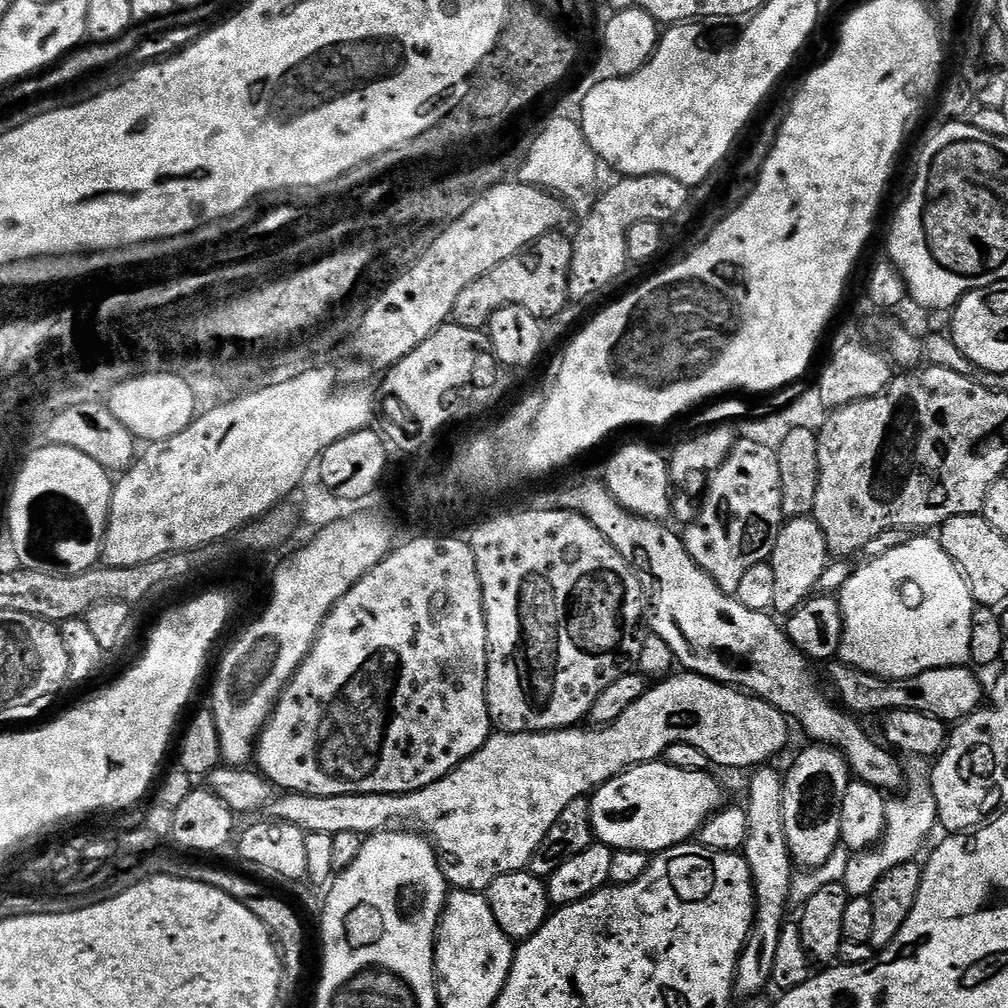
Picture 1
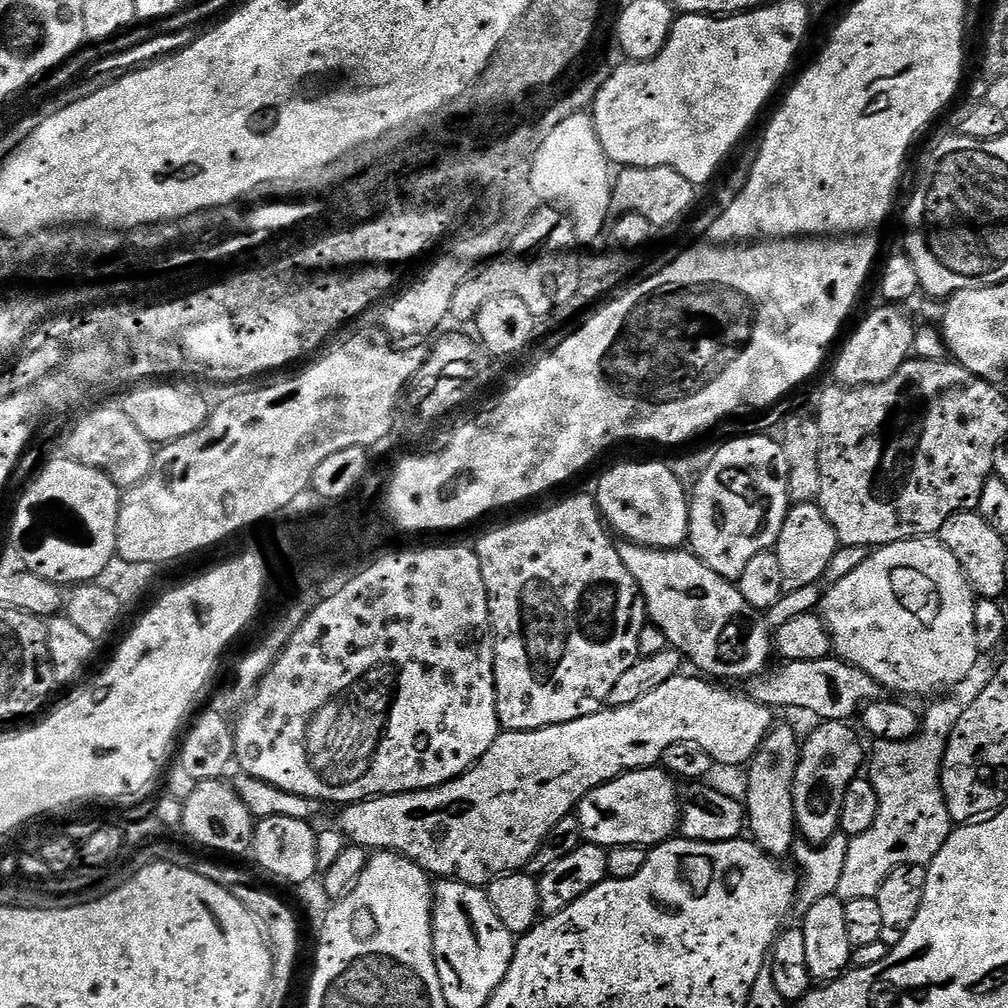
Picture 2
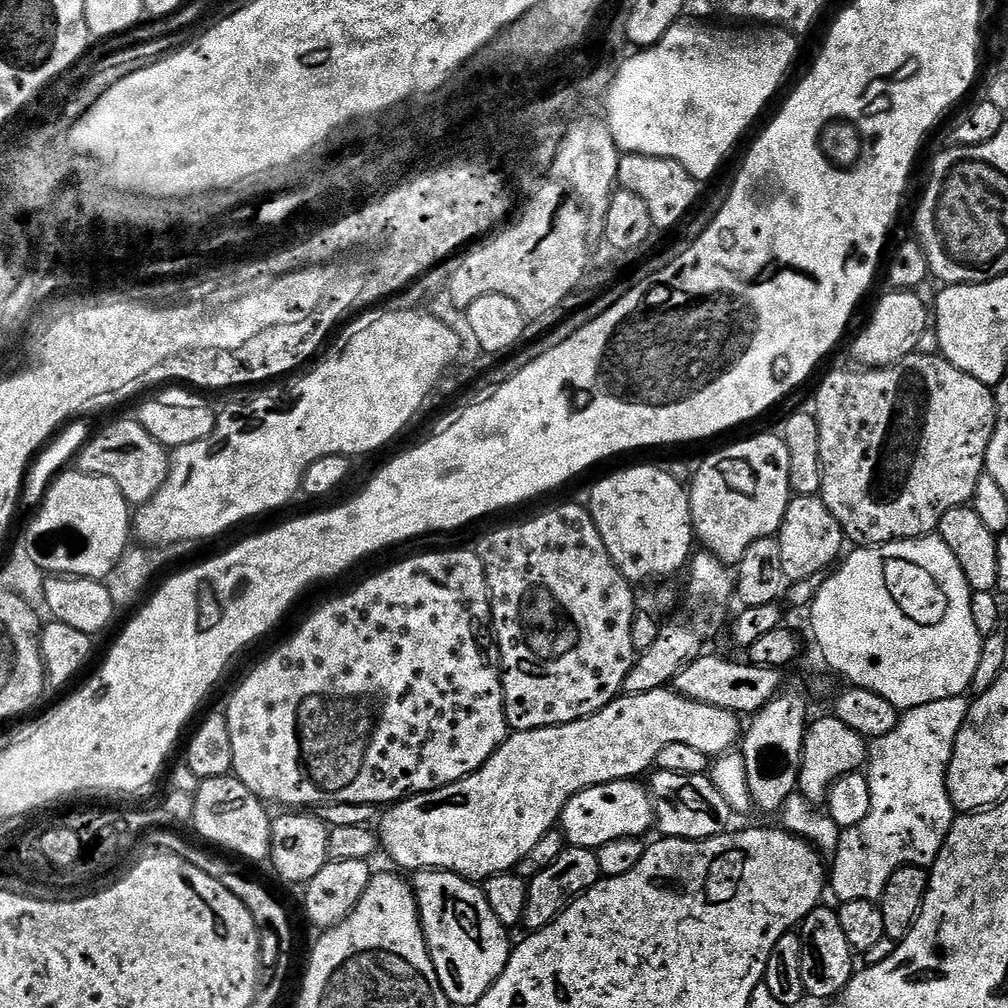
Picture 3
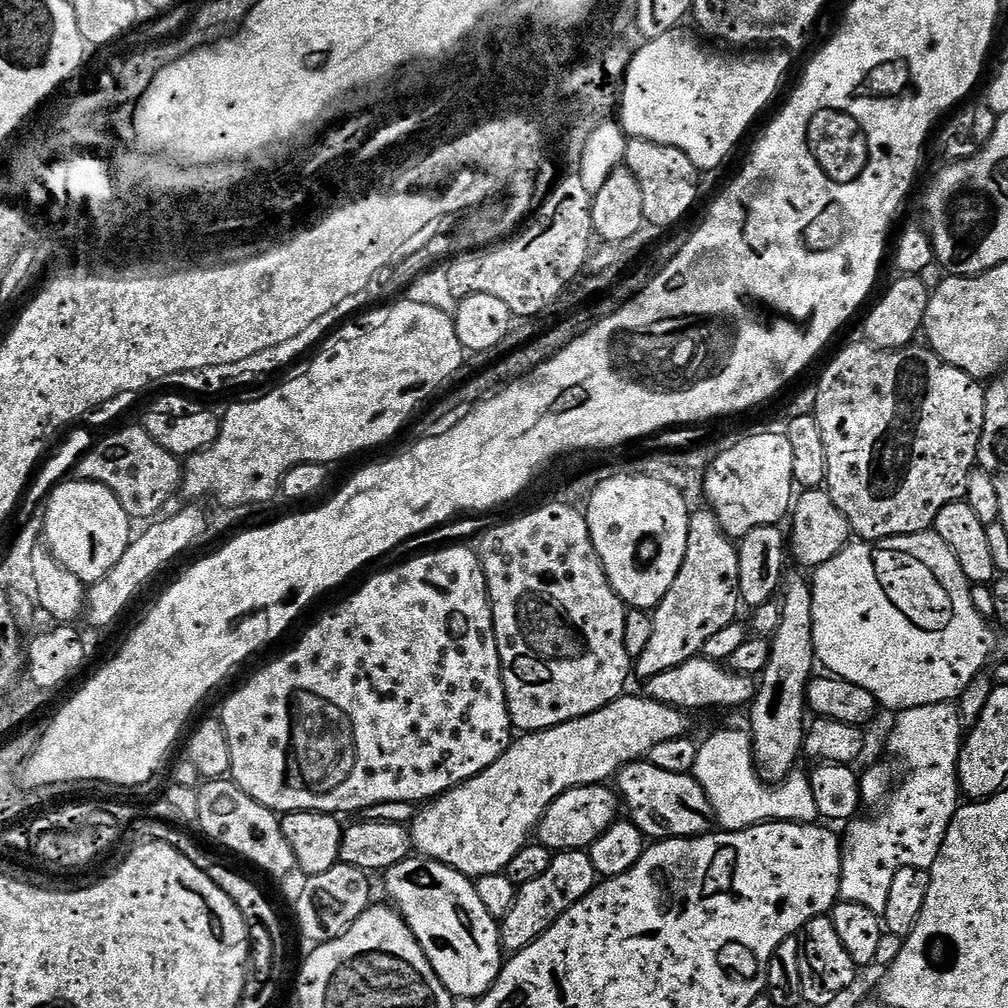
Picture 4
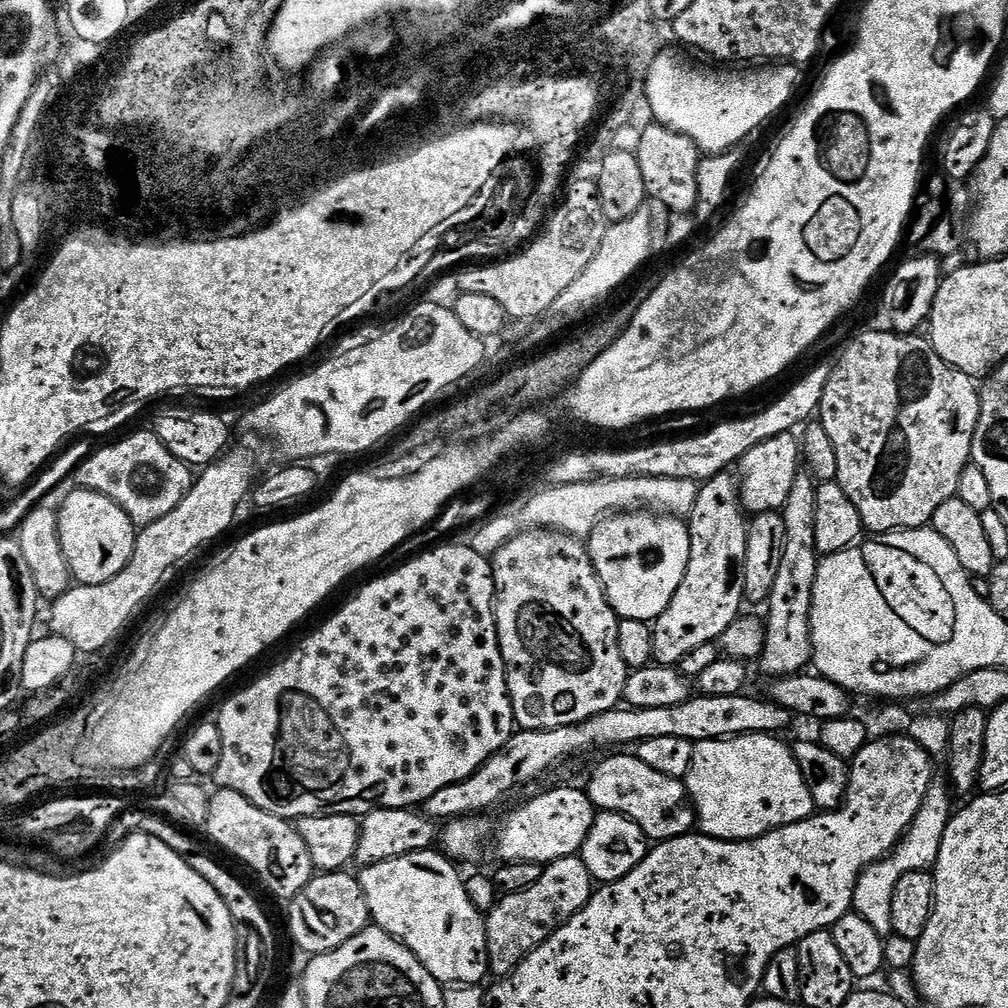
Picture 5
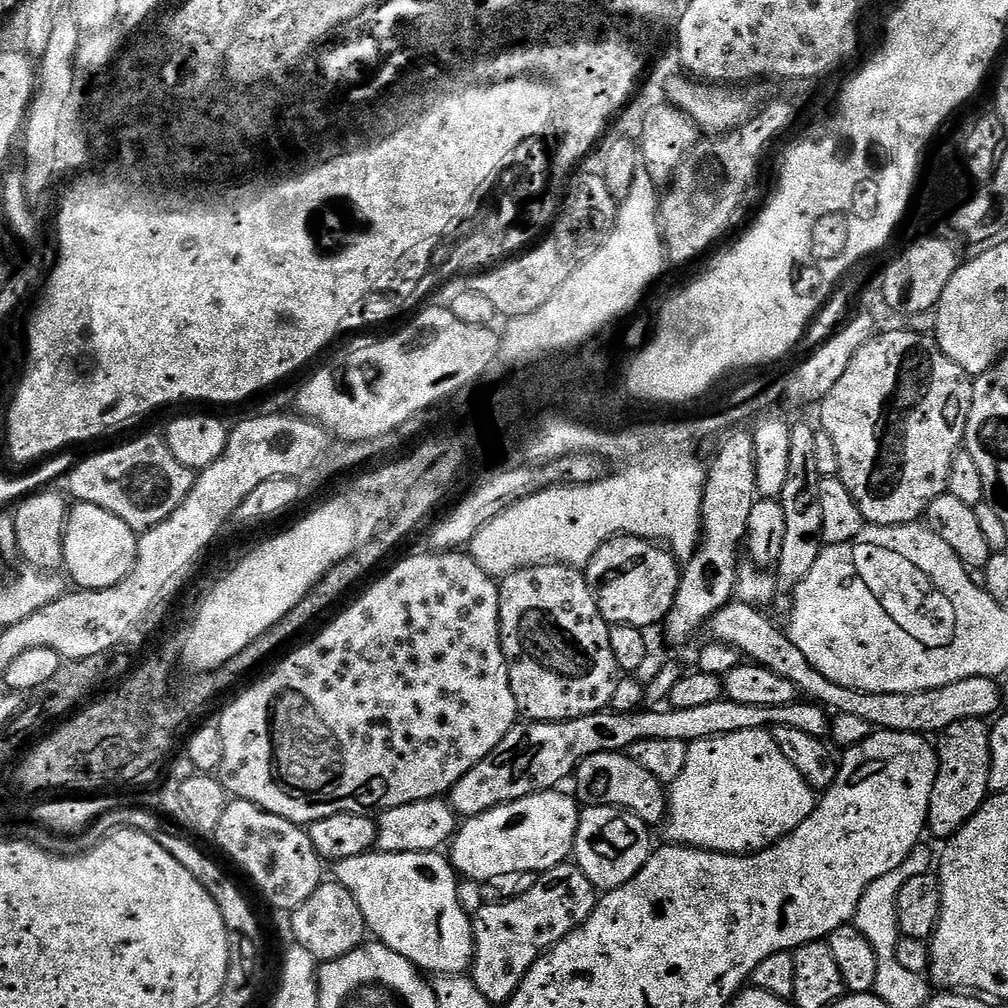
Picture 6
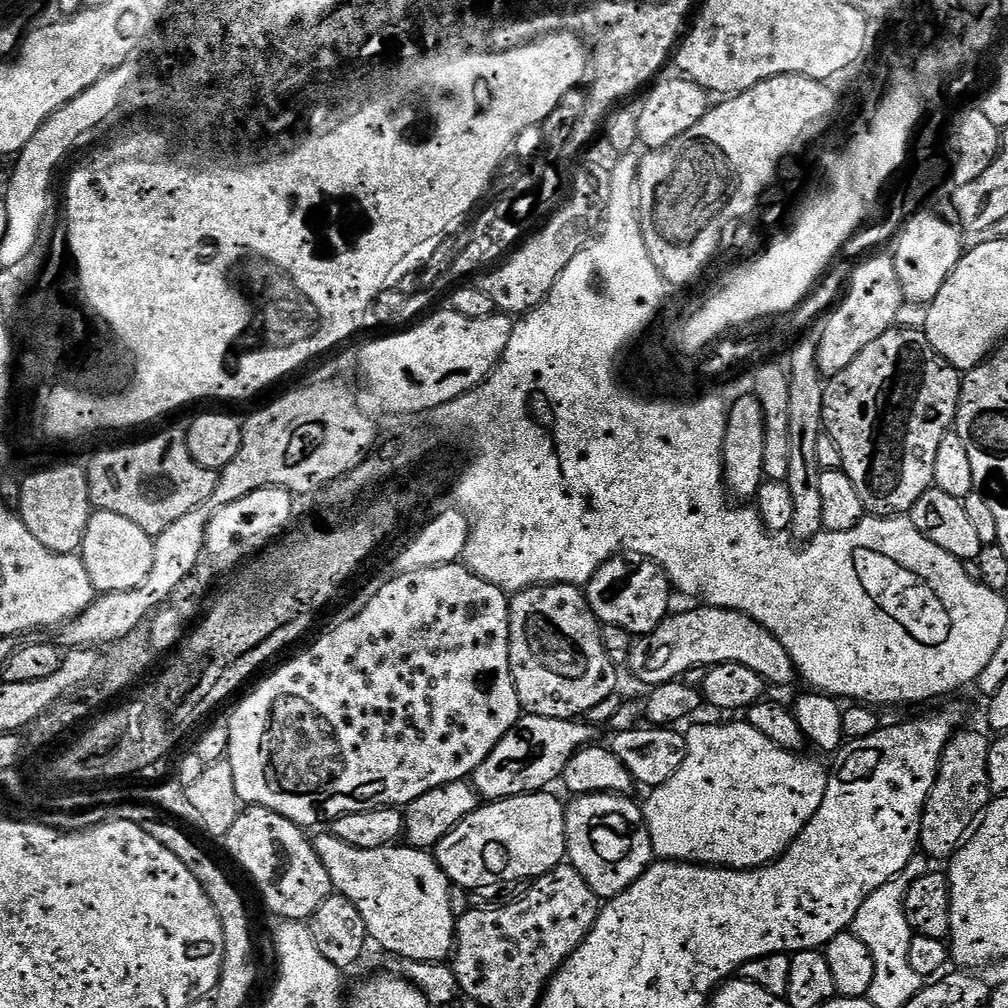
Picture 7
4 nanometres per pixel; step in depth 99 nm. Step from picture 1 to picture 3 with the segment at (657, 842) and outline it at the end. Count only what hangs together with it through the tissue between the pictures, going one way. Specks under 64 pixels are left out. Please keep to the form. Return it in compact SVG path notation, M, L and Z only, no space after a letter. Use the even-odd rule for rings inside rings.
M615 780L582 790L570 802L558 821L565 841L574 848L598 849L606 842L620 840L623 836L643 837L644 831L654 824L652 797L643 783L631 780Z

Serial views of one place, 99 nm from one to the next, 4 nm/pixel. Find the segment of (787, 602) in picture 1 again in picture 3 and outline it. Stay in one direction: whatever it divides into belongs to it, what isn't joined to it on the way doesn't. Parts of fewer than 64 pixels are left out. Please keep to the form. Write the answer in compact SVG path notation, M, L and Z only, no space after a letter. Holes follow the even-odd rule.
M793 495L789 499L778 539L782 550L782 570L785 581L788 582L810 578L819 572L827 573L841 559L845 551L844 544L846 545L842 526L838 526L838 518L830 514L826 502L819 495Z

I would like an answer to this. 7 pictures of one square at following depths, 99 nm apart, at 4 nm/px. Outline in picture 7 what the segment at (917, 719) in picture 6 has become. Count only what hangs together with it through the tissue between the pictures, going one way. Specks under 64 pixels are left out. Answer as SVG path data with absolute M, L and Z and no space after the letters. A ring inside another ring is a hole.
M708 605L696 606L689 612L680 612L669 615L660 623L655 632L648 633L647 637L641 639L631 651L630 669L647 686L658 684L668 684L671 680L678 680L694 667L709 668L716 664L738 664L746 666L747 669L762 677L765 683L776 686L788 686L793 681L796 682L798 673L793 664L793 660L786 653L786 648L782 646L780 640L760 623L754 622L748 615L740 611L728 611L725 608L710 607Z

